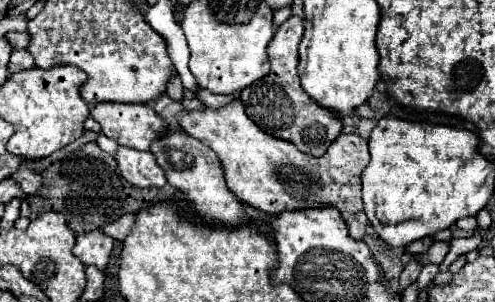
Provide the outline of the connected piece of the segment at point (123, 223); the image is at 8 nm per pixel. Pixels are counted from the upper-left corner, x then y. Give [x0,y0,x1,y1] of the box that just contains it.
[101,214,135,240]

